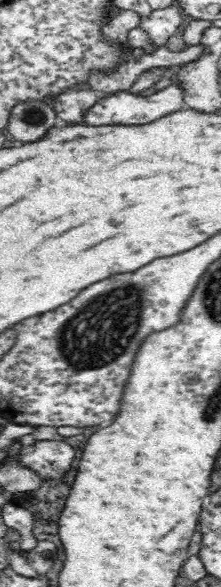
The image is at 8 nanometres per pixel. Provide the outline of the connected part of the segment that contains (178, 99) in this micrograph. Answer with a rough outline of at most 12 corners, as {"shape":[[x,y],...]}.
{"shape":[[175,83],[142,96],[102,94],[83,112],[89,126],[147,124],[186,107]]}

